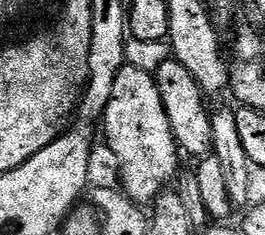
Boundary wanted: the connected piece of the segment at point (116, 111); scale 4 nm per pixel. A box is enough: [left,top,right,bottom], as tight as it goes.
[102,64,182,203]

